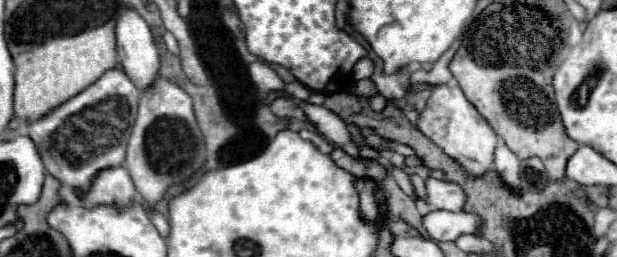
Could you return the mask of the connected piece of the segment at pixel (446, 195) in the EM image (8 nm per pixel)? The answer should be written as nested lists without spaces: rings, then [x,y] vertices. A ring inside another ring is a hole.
[[[428,178],[426,188],[428,188],[428,200],[420,200],[420,198],[416,200],[420,214],[428,214],[432,210],[450,210],[450,212],[464,210],[466,192],[462,192],[458,184]]]

